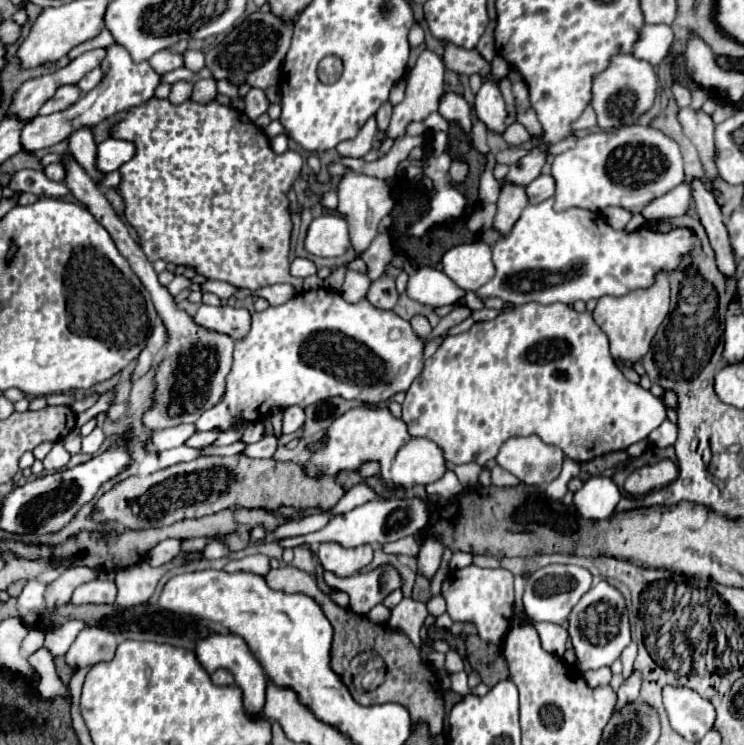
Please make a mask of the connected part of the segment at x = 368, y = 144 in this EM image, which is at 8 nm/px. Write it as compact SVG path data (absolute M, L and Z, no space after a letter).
M370 118L370 120L360 128L358 136L356 136L356 138L352 138L352 140L340 142L340 144L336 146L336 152L338 152L340 156L362 158L364 154L368 154L368 152L370 152L370 148L372 148L372 138L374 138L376 130L378 130L376 120L374 120L374 118Z

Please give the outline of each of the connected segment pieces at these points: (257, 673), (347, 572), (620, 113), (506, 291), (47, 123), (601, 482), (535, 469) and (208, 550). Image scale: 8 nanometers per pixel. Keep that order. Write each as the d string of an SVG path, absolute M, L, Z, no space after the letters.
M212 634L208 638L202 638L202 640L196 642L196 656L208 674L216 672L219 668L226 668L226 670L230 670L234 674L236 686L242 690L242 696L244 696L244 712L246 712L248 718L262 718L264 716L268 678L266 678L260 662L250 652L248 644L240 636Z
M320 544L318 558L324 570L346 578L372 562L372 546L364 544L358 548L342 548L340 544Z
M632 54L612 56L608 68L594 76L592 80L592 108L598 116L598 126L604 130L636 122L640 114L652 108L654 98L656 98L656 74L648 62L638 60Z
M552 198L540 202L540 204L528 204L512 228L508 236L502 236L492 246L492 260L496 266L496 274L490 282L480 286L476 290L476 296L480 300L484 298L502 298L510 304L526 304L526 302L538 302L538 304L572 304L576 300L590 300L600 298L604 294L610 296L624 296L630 290L636 288L648 288L658 272L670 272L678 268L682 256L690 256L696 248L696 238L688 230L672 230L668 234L656 234L650 228L640 228L632 234L626 234L624 230L616 232L612 226L596 212L580 210L580 208L568 208L568 212L556 212L552 210Z
M112 44L106 46L108 56L104 56L104 64L100 64L104 78L102 82L88 92L88 96L82 96L76 104L72 104L70 108L56 112L56 114L48 114L48 116L34 116L20 132L20 144L24 152L38 152L42 148L54 146L62 140L66 140L66 136L80 128L80 126L94 126L98 122L102 122L104 118L128 110L132 106L144 104L146 100L150 100L154 96L156 86L160 84L160 74L156 74L152 70L152 66L148 62L138 62L134 64L128 56L128 52L124 48L120 48L120 44Z
M594 476L588 482L584 482L584 486L576 492L574 504L584 518L604 520L612 516L620 496L622 494L612 478Z
M526 436L506 440L496 462L524 484L542 486L560 474L564 456L560 448L544 444L538 436Z
M210 542L204 550L202 550L202 558L204 560L214 560L214 558L222 558L222 556L228 556L230 550L226 546L222 546L220 542Z

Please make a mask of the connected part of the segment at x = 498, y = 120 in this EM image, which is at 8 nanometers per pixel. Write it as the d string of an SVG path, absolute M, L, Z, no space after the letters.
M486 80L476 94L474 108L476 108L476 116L488 126L490 132L500 132L504 128L506 104L504 104L498 84Z

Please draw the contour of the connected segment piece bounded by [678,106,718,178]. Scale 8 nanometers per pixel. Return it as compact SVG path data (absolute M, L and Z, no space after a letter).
M680 108L678 110L678 120L682 126L684 136L692 140L696 150L700 152L702 164L706 168L708 178L716 178L716 164L714 164L714 122L704 110L692 110Z

